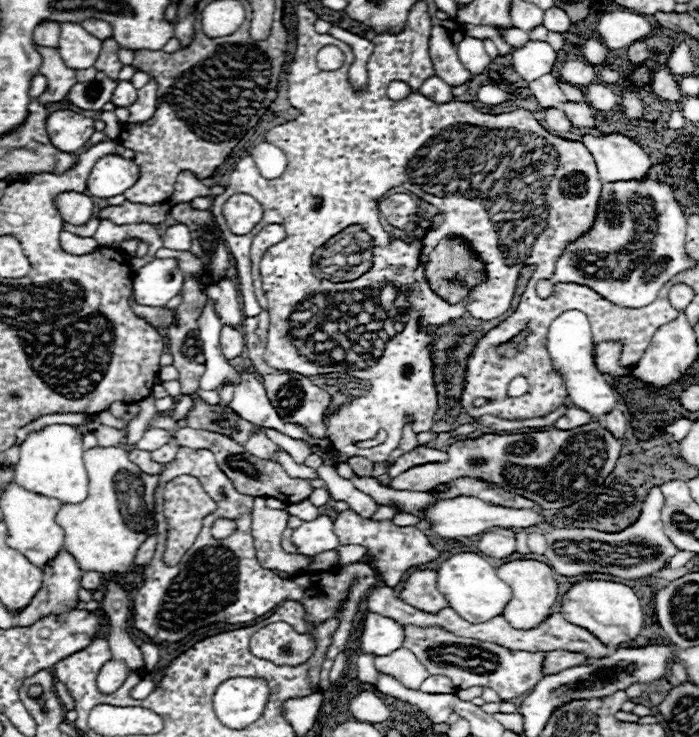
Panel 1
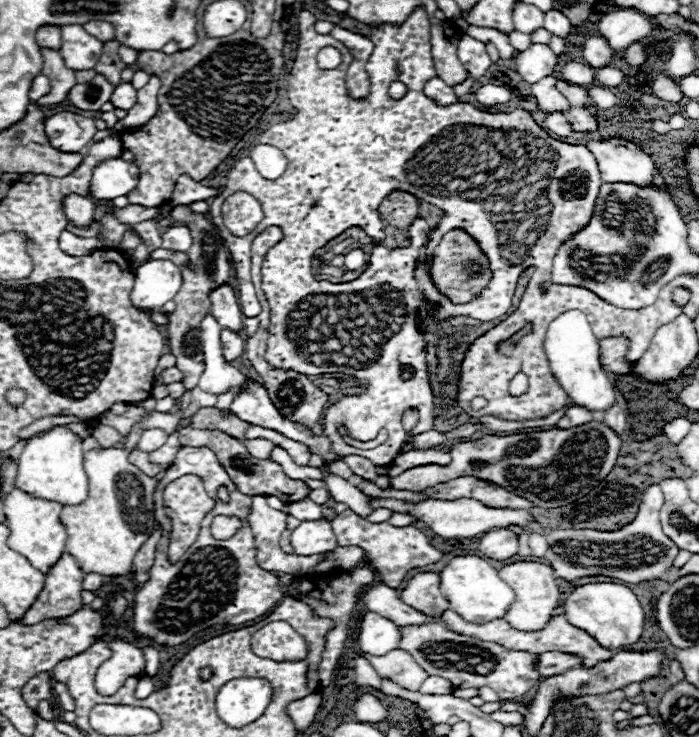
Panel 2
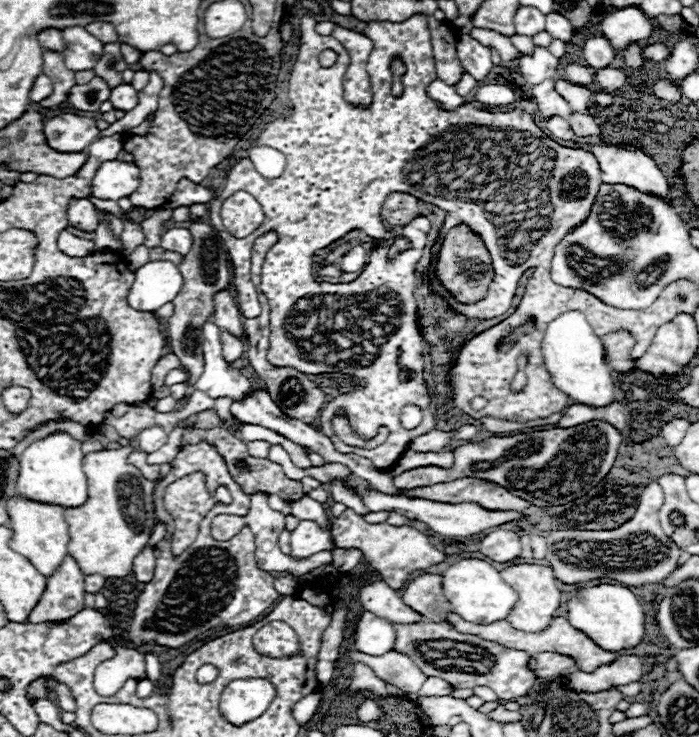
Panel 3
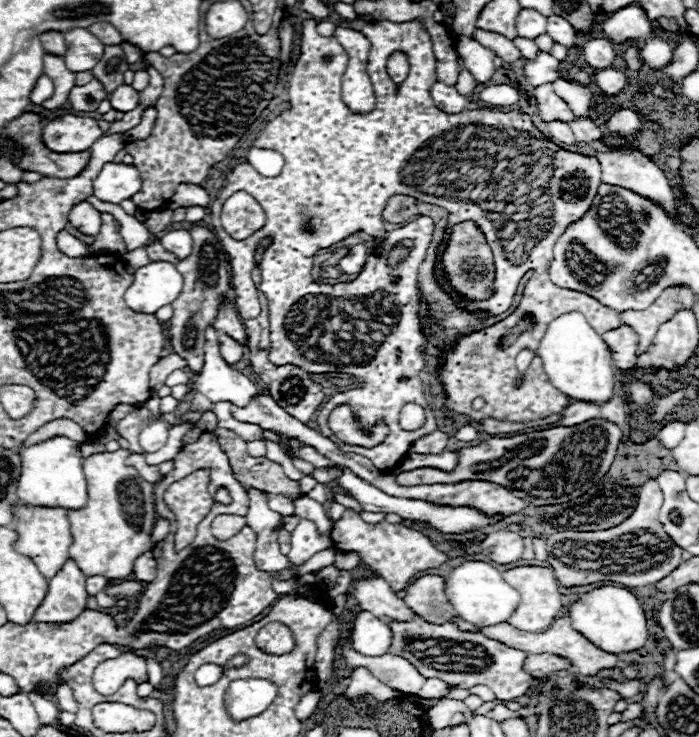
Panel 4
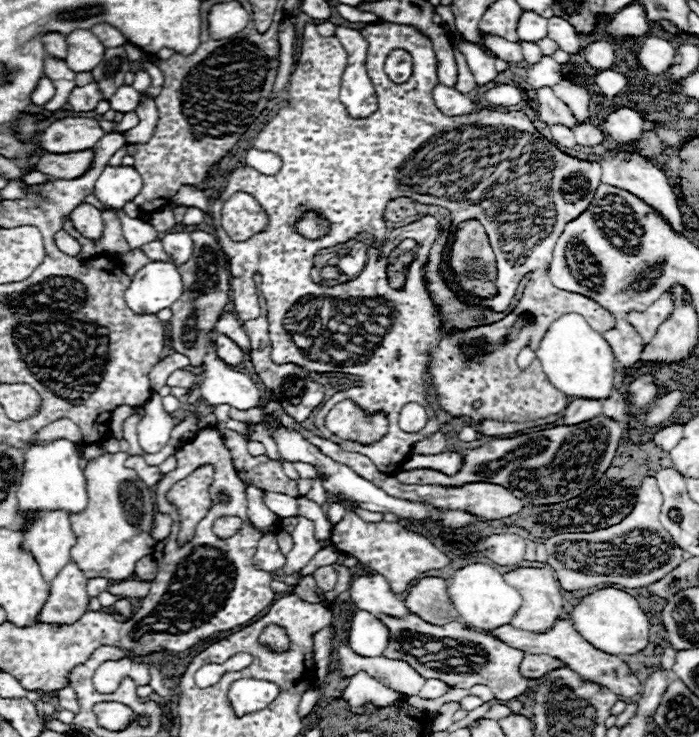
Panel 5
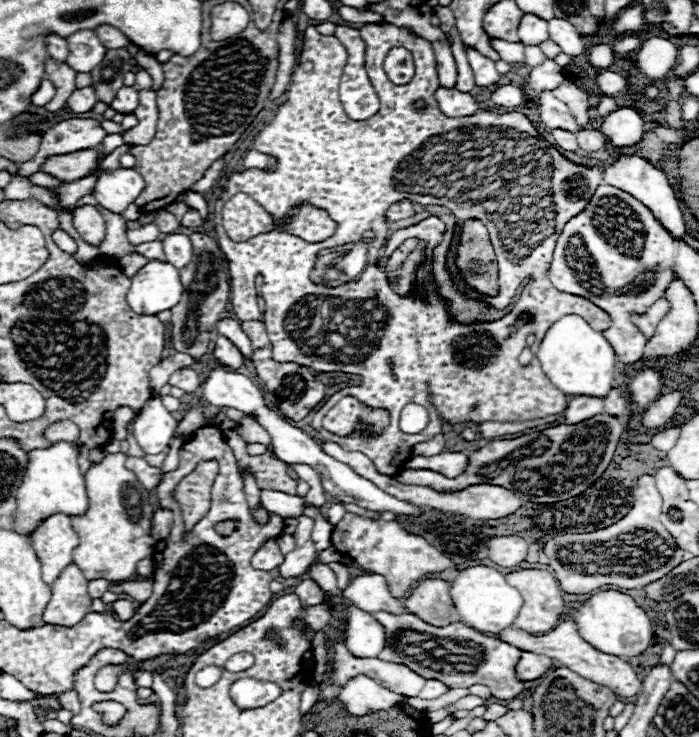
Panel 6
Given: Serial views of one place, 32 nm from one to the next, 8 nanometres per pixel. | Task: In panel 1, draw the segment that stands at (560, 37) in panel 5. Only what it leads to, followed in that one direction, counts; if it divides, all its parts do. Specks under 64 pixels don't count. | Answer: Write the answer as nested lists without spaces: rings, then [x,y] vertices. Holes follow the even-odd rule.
[[[550,8],[546,14],[544,14],[544,26],[550,30],[550,32],[558,32],[558,34],[566,34],[572,26],[568,14],[560,8]]]

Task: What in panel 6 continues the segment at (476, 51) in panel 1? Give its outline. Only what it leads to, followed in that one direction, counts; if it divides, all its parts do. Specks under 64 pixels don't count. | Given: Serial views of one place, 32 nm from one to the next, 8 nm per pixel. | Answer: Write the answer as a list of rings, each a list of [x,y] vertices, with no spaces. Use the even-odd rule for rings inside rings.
[[[466,50],[470,68],[474,70],[476,76],[476,86],[480,88],[488,88],[492,84],[496,84],[500,80],[500,74],[494,68],[494,62],[490,62],[488,58],[482,58],[480,54],[476,54],[476,50]]]

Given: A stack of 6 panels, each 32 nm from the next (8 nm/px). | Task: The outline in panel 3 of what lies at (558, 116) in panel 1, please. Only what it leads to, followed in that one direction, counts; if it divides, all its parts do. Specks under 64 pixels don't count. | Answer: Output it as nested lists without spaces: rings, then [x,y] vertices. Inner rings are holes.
[[[552,118],[546,122],[548,124],[548,130],[550,130],[550,136],[556,140],[556,142],[568,142],[568,140],[574,140],[574,132],[570,128],[570,124],[562,118]]]

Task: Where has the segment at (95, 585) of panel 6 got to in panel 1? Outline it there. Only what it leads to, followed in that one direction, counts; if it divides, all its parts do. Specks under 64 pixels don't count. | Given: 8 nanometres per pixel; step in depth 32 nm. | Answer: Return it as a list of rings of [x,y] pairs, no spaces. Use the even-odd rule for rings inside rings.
[[[84,572],[84,576],[82,576],[82,588],[94,592],[100,586],[102,586],[102,576],[98,572]]]

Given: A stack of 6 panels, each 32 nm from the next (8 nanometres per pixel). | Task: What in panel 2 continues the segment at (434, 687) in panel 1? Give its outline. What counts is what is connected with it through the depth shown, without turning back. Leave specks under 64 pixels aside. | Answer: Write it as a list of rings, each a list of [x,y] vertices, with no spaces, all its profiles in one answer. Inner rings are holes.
[[[428,676],[424,680],[424,684],[420,686],[420,692],[428,692],[428,694],[452,694],[454,692],[454,686],[440,678],[440,676]]]

